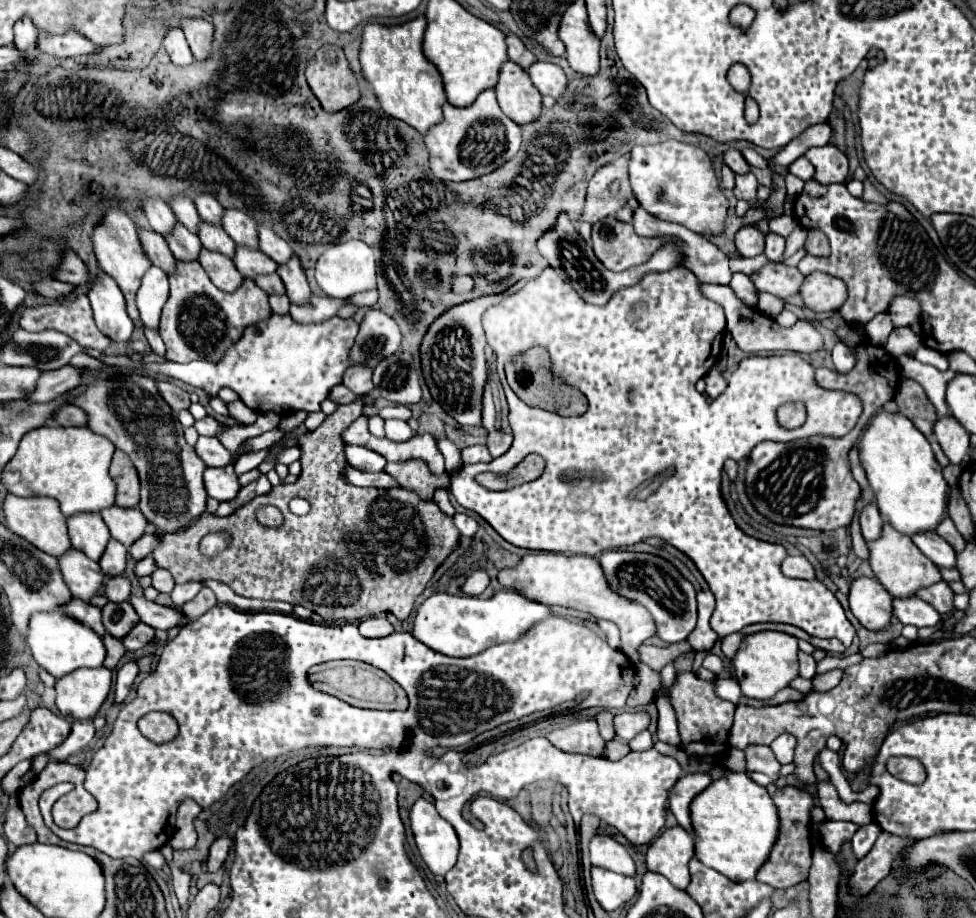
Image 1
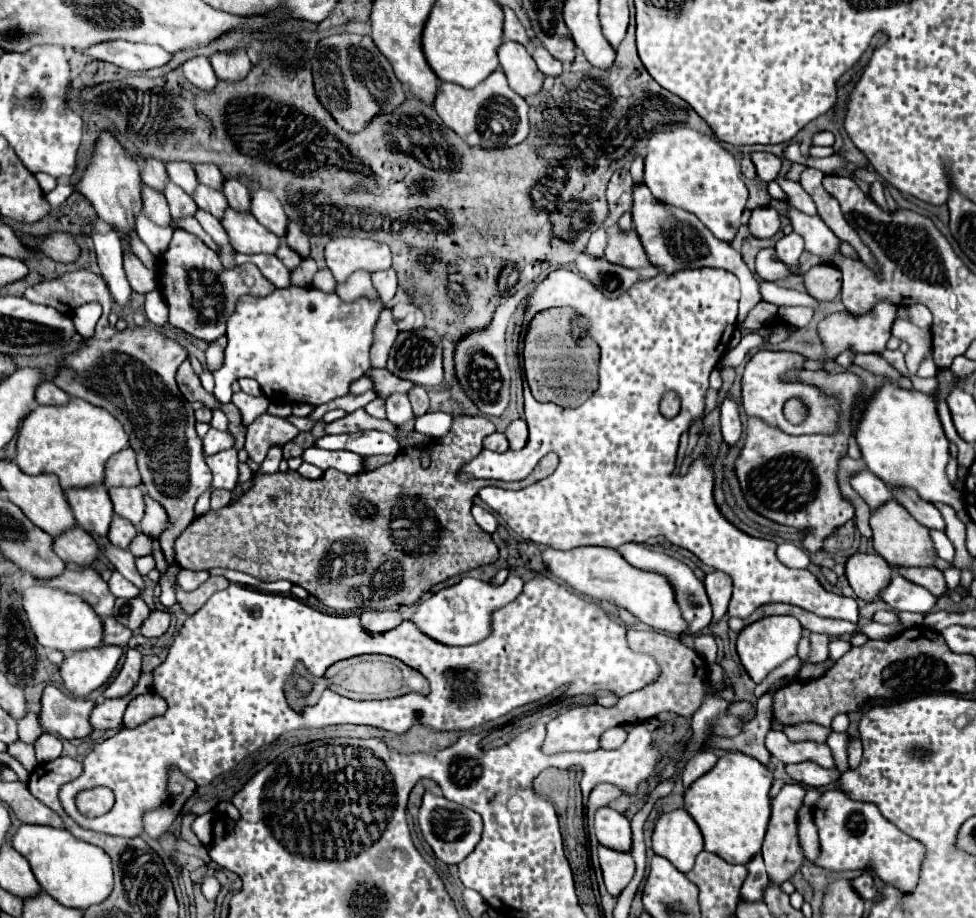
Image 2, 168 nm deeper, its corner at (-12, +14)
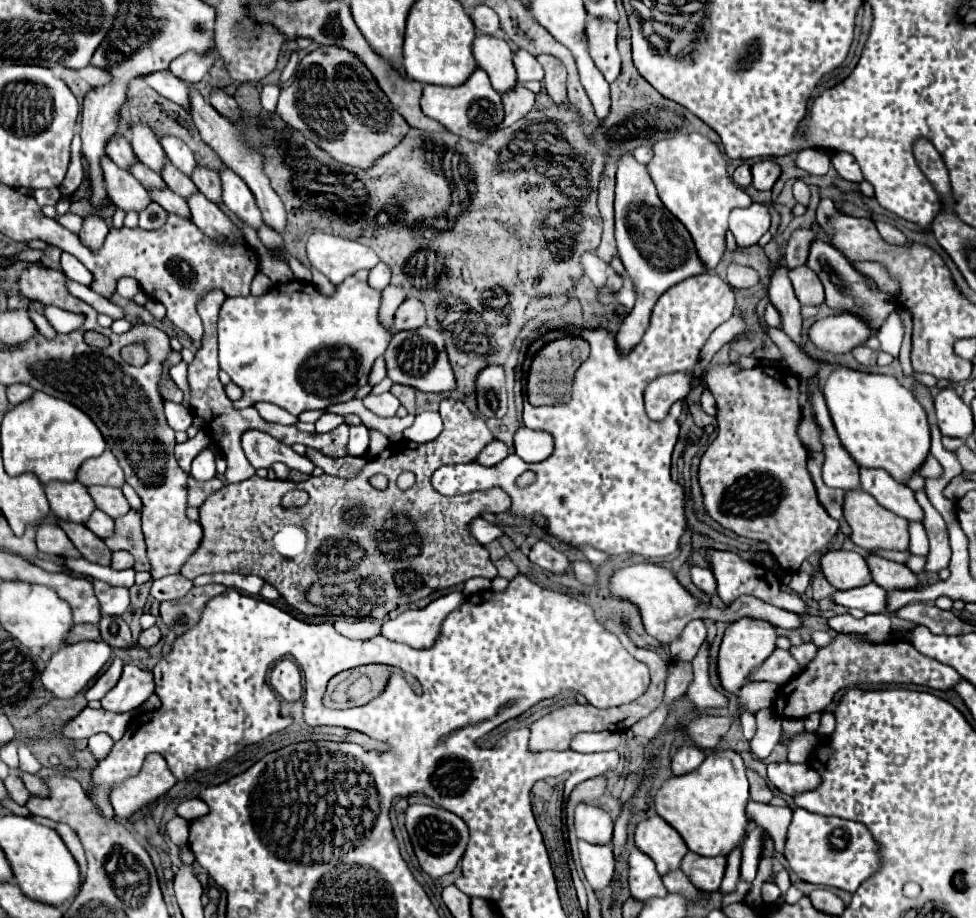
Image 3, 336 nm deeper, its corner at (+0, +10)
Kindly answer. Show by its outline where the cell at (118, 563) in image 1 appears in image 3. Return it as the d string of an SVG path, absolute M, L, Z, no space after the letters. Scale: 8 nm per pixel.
M94 510L92 516L88 518L86 526L100 538L108 538L114 534L114 520L110 516L106 516L102 510Z

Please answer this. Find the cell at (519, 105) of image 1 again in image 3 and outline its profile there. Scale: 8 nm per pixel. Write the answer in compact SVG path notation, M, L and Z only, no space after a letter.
M478 34L476 42L472 42L472 48L478 68L482 68L490 76L490 82L498 94L516 86L516 70L506 40Z

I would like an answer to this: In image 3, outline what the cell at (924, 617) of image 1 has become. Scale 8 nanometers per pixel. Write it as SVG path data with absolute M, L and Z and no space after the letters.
M870 582L868 586L852 588L852 590L836 590L830 596L830 600L844 608L864 610L866 614L886 612L886 590L874 582Z

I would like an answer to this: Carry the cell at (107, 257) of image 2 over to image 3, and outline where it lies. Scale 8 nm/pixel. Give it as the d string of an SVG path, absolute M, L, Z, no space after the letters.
M90 214L84 218L84 224L82 224L82 230L78 232L78 238L82 240L84 246L98 250L104 244L108 230L110 230L108 224L98 214Z

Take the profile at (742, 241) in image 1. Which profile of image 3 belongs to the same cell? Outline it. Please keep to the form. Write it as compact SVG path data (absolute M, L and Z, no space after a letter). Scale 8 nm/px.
M752 202L748 208L734 208L730 212L730 230L738 246L748 248L756 244L770 228L768 206Z

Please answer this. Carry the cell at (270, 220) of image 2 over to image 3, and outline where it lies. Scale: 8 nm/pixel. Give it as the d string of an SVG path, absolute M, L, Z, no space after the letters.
M222 166L218 170L220 180L222 180L222 200L224 204L238 216L242 218L248 226L252 228L260 228L262 224L262 216L260 210L256 208L256 200L250 192L250 188L246 186L246 182L232 172L228 166Z

